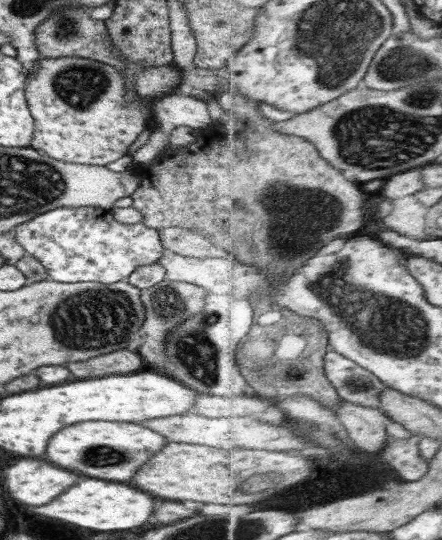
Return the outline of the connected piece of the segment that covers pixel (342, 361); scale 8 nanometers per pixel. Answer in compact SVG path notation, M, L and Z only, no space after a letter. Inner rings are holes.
M333 350L326 354L324 370L343 400L370 408L381 408L381 394L389 386L374 373Z

